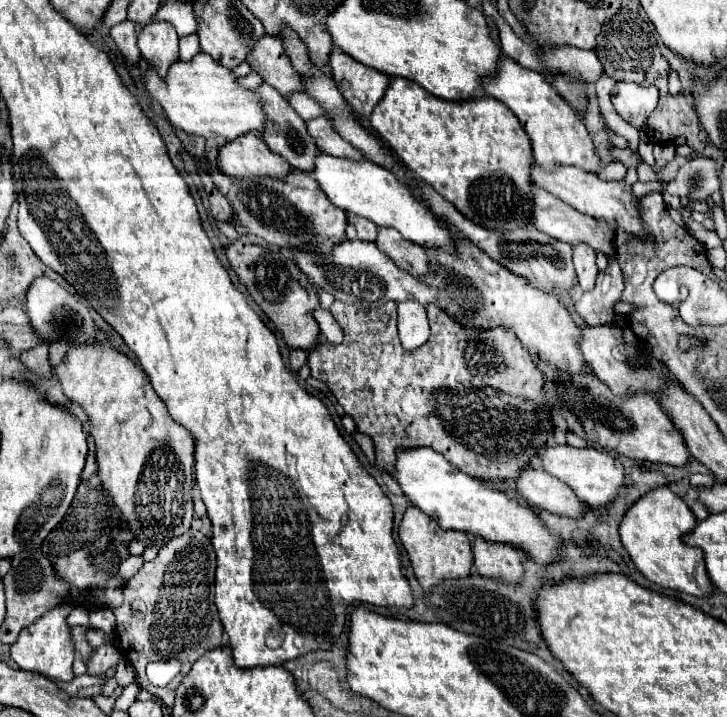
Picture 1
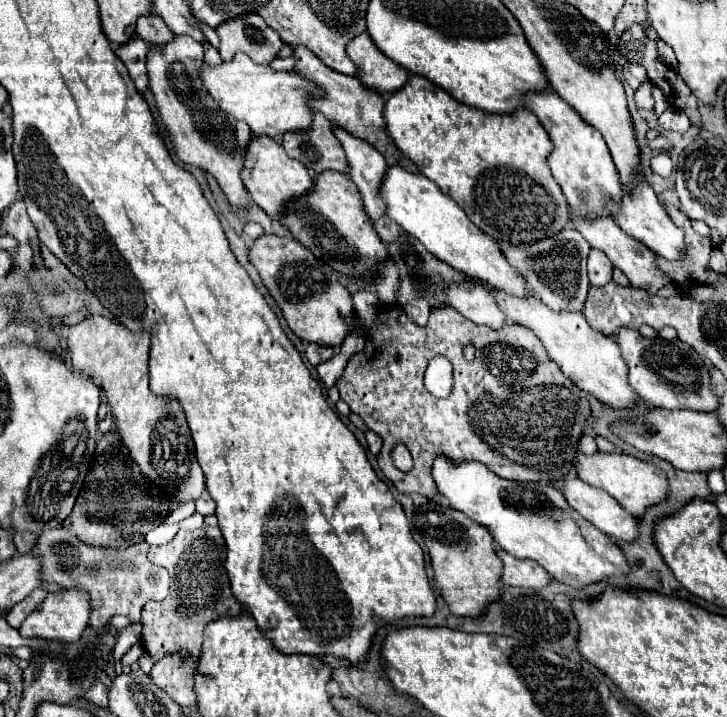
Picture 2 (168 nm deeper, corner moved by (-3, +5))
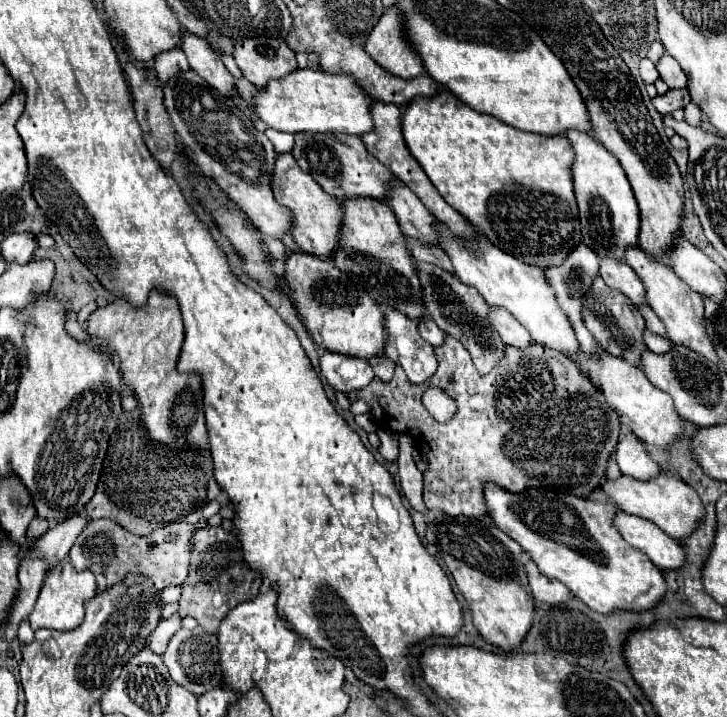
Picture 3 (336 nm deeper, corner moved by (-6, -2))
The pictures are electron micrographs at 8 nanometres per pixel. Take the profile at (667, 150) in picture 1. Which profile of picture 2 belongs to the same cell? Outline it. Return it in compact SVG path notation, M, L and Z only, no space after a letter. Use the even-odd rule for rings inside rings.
M639 181L639 185L635 185L635 193L623 193L621 205L615 205L615 203L607 201L607 207L613 211L615 223L625 233L629 233L635 239L639 239L641 243L645 243L659 257L665 257L669 261L677 261L677 259L683 257L683 253L685 253L683 231L671 221L671 217L667 215L665 207L663 207L663 203L657 199L657 195L653 193L653 189L649 187L647 181Z

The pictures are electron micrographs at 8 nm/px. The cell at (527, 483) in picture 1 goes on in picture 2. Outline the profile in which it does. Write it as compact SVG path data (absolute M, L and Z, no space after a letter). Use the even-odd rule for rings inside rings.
M565 479L561 489L569 505L603 533L627 543L639 537L637 517L627 513L621 503L603 489L591 487L581 479Z

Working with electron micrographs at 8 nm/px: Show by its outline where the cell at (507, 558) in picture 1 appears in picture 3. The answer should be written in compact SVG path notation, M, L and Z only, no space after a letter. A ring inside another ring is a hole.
M526 562L524 568L526 568L526 576L528 576L528 584L530 584L534 600L544 602L544 604L552 604L552 606L560 606L568 600L570 590L562 582L542 576L534 562Z

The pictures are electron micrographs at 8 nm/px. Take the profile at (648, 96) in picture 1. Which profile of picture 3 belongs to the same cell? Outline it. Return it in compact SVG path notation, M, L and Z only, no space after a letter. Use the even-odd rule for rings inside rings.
M682 88L682 90L670 90L670 92L664 94L664 96L652 98L652 104L654 104L656 112L662 114L662 116L672 114L672 112L678 110L678 108L684 108L688 102L690 102L690 94L688 94L686 88Z

